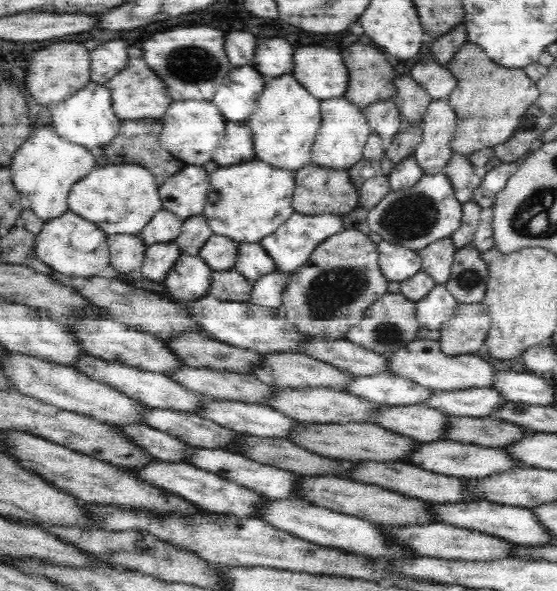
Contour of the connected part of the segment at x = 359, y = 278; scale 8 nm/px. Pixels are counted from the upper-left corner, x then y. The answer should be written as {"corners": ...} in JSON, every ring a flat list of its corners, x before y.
{"corners":[[344,229,327,237,310,259,291,273,281,304,298,332,311,337,345,338,368,306,388,293,388,282,379,266,378,244,365,231]]}

